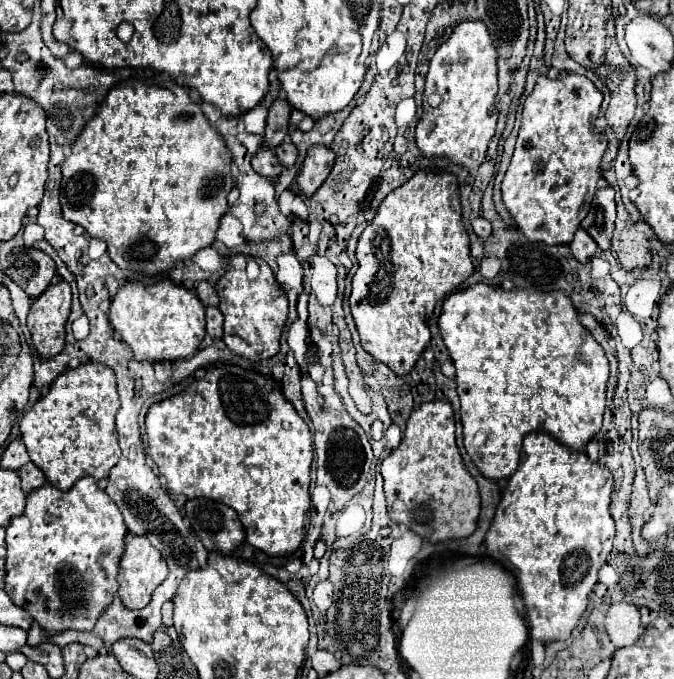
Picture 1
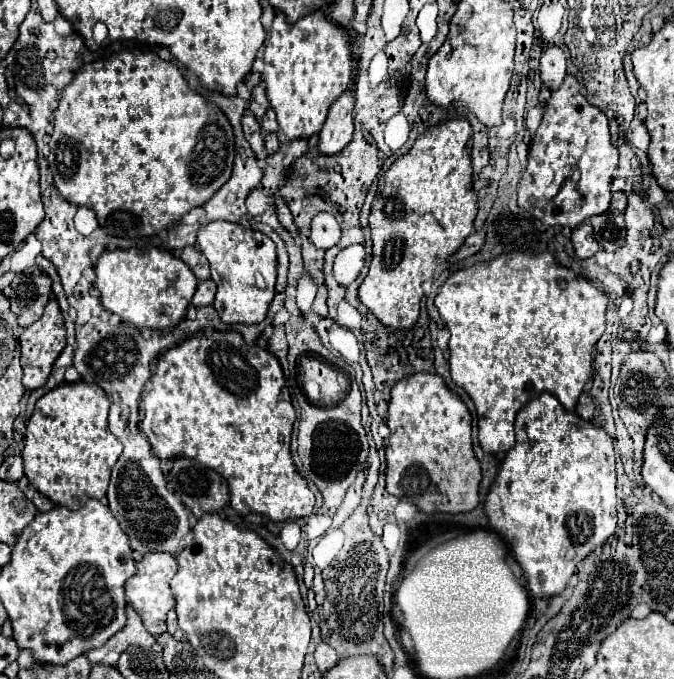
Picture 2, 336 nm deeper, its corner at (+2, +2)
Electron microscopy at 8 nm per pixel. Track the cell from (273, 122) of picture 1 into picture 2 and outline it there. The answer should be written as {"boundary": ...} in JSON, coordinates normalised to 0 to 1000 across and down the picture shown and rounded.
{"boundary":[[[390,121],[375,130],[375,141],[372,141],[372,147],[369,147],[369,159],[375,162],[375,168],[378,168],[381,177],[387,177],[387,174],[393,171],[396,159],[399,159],[399,147],[396,147],[393,124],[390,124]]]}

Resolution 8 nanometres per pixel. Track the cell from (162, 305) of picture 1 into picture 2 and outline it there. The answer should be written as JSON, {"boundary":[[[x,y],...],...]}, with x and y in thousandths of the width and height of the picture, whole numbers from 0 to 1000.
{"boundary":[[[224,362],[218,371],[209,368],[156,368],[141,389],[144,427],[150,430],[153,451],[200,483],[236,483],[257,486],[266,468],[274,468],[274,459],[283,448],[283,439],[292,427],[292,409],[283,395],[260,380],[254,371]]]}

